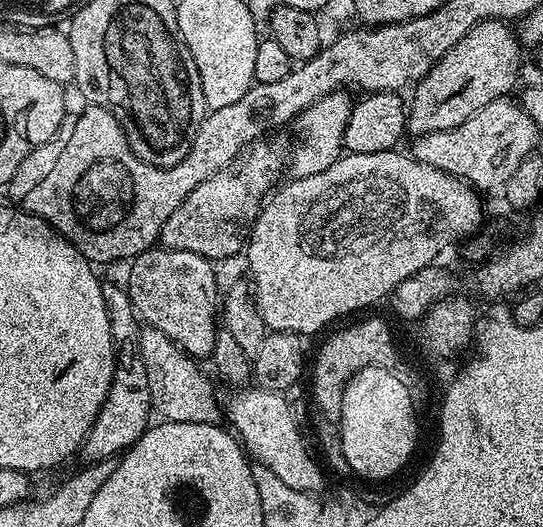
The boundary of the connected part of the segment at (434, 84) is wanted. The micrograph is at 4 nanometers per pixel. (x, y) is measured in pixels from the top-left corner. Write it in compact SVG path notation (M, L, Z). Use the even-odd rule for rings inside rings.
M486 20L461 38L414 85L415 97L409 100L409 128L415 136L427 132L449 130L461 126L465 118L473 118L481 106L512 95L521 80L525 63L524 49L516 29L502 20Z

